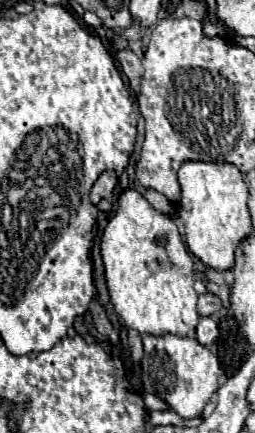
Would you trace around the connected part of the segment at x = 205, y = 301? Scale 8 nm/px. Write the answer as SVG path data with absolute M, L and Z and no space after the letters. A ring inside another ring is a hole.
M204 293L198 297L198 313L200 315L214 315L220 311L220 307L222 307L222 301L212 293Z

